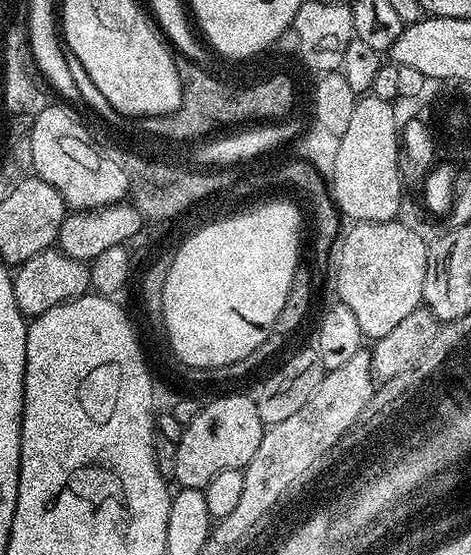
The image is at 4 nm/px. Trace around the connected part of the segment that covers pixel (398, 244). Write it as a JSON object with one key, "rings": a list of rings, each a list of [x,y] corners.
{"rings":[[[403,220],[395,221],[361,221],[351,226],[352,230],[345,232],[339,238],[338,244],[334,249],[334,269],[336,265],[336,293],[339,304],[350,307],[350,311],[354,313],[354,319],[358,321],[358,327],[364,332],[365,338],[375,339],[382,335],[387,335],[393,327],[395,327],[401,319],[406,319],[406,315],[410,315],[410,311],[421,308],[424,300],[424,284],[426,283],[426,267],[428,266],[429,242],[424,242],[424,237],[420,233],[415,233],[408,225],[403,225]]]}

